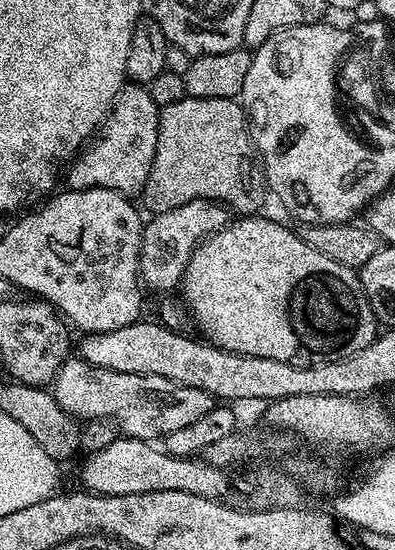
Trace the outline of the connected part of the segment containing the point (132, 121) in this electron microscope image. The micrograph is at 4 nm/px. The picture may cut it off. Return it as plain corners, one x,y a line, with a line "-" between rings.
134,82
124,83
117,98
111,103
107,119
99,125
95,135
79,149
78,156
66,169
66,187
72,192
104,188
128,198
138,197
147,184
149,170
153,166
153,154
157,150
159,110
150,97
147,86

